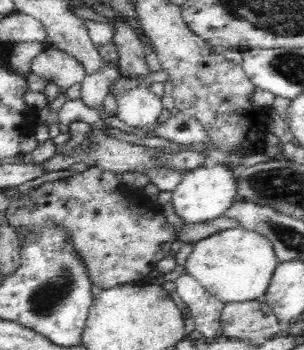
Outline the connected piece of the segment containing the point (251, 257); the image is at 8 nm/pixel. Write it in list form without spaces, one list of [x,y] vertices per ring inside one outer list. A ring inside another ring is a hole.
[[[242,228],[219,231],[192,246],[193,251],[185,266],[186,273],[223,303],[259,299],[266,293],[273,272],[279,265],[271,241],[255,231]]]

